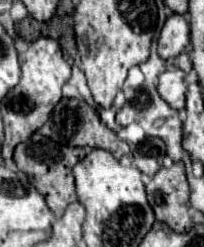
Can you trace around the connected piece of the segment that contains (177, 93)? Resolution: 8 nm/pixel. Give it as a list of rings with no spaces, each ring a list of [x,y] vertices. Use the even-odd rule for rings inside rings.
[[[171,67],[165,73],[159,75],[159,85],[157,91],[163,97],[163,101],[167,101],[173,109],[183,109],[185,107],[185,91],[187,91],[187,83],[185,83],[185,71]]]

